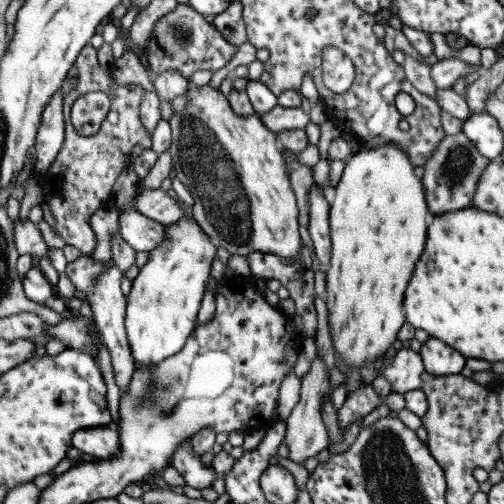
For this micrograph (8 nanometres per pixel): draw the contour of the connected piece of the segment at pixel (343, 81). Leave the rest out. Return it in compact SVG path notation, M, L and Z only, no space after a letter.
M334 46L321 49L322 81L327 90L335 94L345 92L354 80L354 67L349 58Z

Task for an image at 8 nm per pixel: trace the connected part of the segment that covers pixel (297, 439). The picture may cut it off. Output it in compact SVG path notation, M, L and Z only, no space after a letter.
M316 357L311 361L309 370L306 375L300 380L300 391L297 405L293 407L289 417L283 421L285 425L284 443L287 446L287 459L290 462L295 462L297 465L303 466L303 460L317 456L321 450L327 448L327 432L325 425L321 421L321 407L325 401L330 399L331 389L327 382L327 370L323 367L321 359Z

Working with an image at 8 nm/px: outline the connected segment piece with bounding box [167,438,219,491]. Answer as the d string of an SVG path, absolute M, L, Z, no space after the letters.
M189 438L185 439L175 449L175 453L171 455L170 461L167 463L167 467L171 466L179 473L186 486L198 491L213 487L214 483L219 479L217 473L211 469L211 464L204 466L199 461L200 456L193 451L191 438Z

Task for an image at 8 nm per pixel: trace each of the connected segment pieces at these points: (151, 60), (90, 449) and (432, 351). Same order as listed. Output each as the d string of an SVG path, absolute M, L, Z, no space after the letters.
M177 4L169 14L159 17L153 24L142 50L149 69L157 75L163 71L177 71L185 79L189 79L197 70L215 73L224 68L237 46L223 40L221 33L203 19L203 15L194 12L185 4Z
M111 426L77 430L72 436L71 445L94 459L108 460L121 450L119 434Z
M429 337L418 351L425 372L433 376L457 374L465 366L465 357L441 340Z

